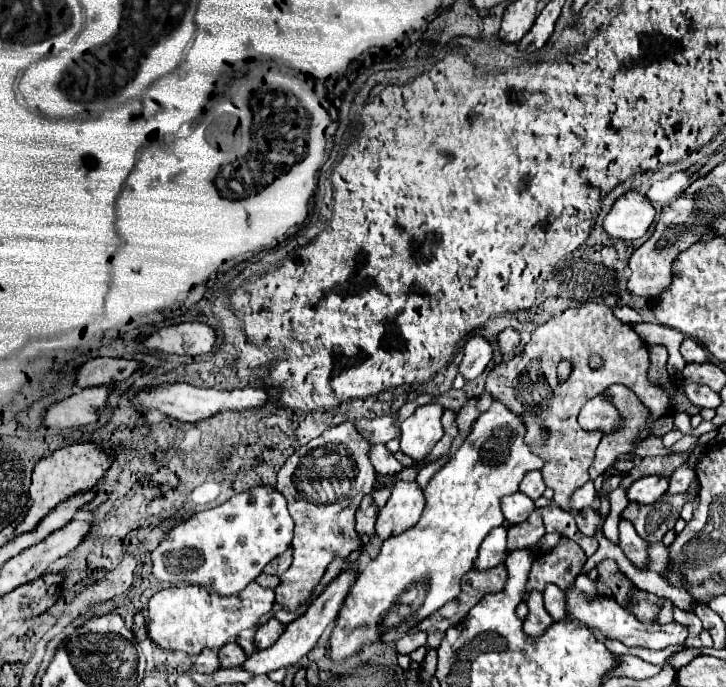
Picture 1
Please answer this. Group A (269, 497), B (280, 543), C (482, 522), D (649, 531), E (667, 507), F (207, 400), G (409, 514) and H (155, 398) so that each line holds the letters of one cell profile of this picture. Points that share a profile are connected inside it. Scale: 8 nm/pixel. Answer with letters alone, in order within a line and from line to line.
A B
C
D E
F H
G

